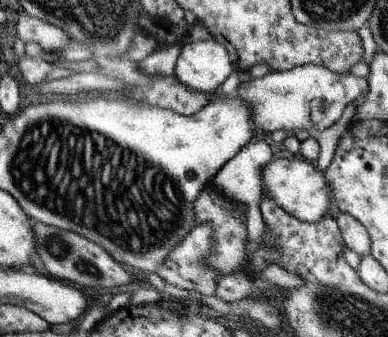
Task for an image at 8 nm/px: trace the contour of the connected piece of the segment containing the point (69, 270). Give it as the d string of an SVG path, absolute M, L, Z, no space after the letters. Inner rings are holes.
M32 221L35 253L43 263L45 271L53 278L69 281L81 287L121 287L131 281L124 266L117 263L102 247L96 243L66 230Z

